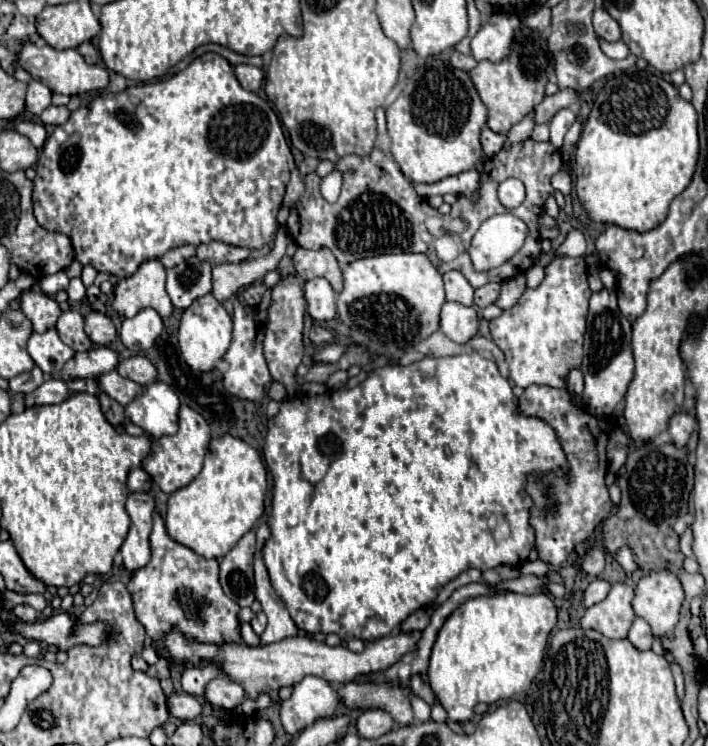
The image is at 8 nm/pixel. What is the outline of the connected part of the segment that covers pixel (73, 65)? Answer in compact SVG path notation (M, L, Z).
M26 42L20 50L20 66L34 78L46 84L54 94L66 94L76 96L90 90L100 90L108 84L108 72L106 68L86 64L84 58L78 54L78 50L54 50L50 46L34 46L32 42Z

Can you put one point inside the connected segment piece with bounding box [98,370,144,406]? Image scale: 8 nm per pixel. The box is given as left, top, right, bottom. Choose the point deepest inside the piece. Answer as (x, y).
(122, 390)

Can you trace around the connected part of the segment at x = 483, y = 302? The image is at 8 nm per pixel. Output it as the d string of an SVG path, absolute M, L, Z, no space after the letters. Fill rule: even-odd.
M488 284L488 286L482 286L476 290L476 306L478 308L486 308L488 304L492 304L496 298L498 298L498 292L500 292L500 284Z

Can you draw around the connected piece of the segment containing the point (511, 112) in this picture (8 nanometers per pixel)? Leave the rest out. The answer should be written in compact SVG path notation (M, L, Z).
M518 30L510 58L502 62L490 62L490 60L478 62L478 66L470 72L470 76L482 102L488 108L488 128L506 134L514 124L518 124L526 114L530 114L534 106L542 102L544 86L548 82L546 72L548 66L550 66L550 54L546 48L546 38L534 34L532 40L530 30Z

